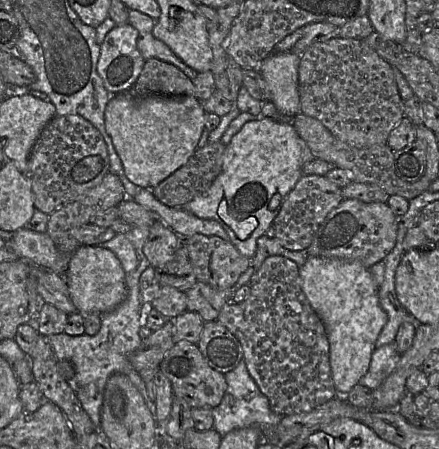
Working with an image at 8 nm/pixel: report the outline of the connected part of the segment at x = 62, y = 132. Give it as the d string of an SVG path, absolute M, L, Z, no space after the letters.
M56 114L35 142L23 174L31 184L35 209L49 215L99 185L109 172L107 145L101 133L79 115Z

